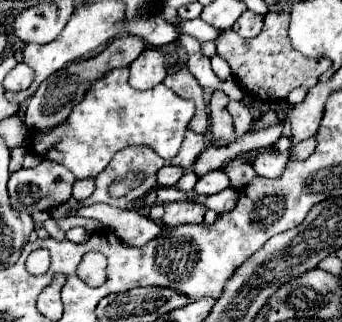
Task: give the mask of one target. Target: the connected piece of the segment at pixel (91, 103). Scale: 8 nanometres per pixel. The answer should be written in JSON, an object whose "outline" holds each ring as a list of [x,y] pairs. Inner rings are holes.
{"outline":[[[117,69],[99,79],[61,125],[49,131],[31,131],[31,149],[43,159],[65,165],[77,179],[99,175],[113,153],[129,145],[149,145],[163,159],[173,159],[181,147],[187,123],[195,113],[195,105],[165,87],[147,91],[131,89],[127,79],[129,69]]]}

